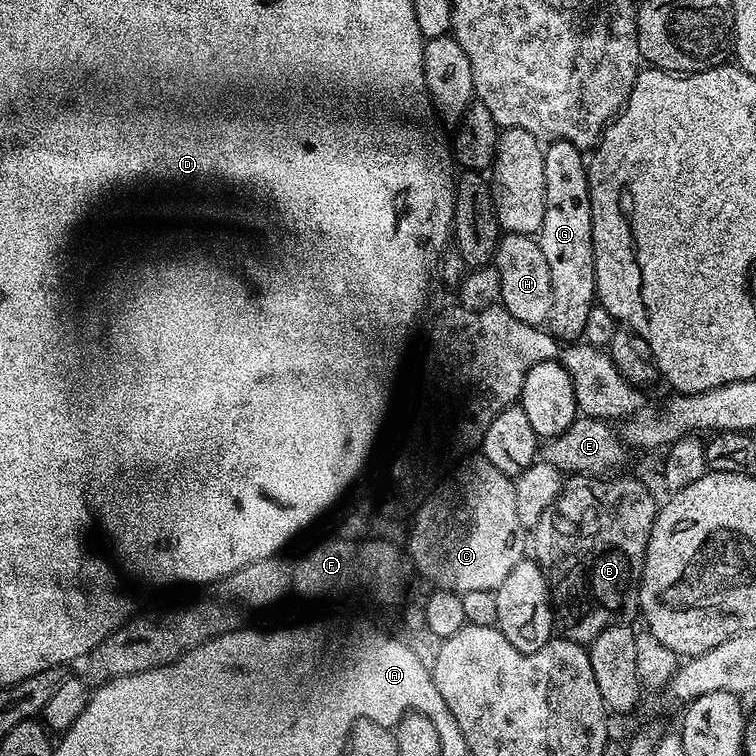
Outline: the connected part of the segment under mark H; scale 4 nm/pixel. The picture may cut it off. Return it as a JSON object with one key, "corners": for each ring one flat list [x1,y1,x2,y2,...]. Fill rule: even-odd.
{"corners":[[509,232,501,235,496,246,494,267,500,275,499,303,518,322,544,326,552,315,552,278,546,254,540,249,539,239]]}

